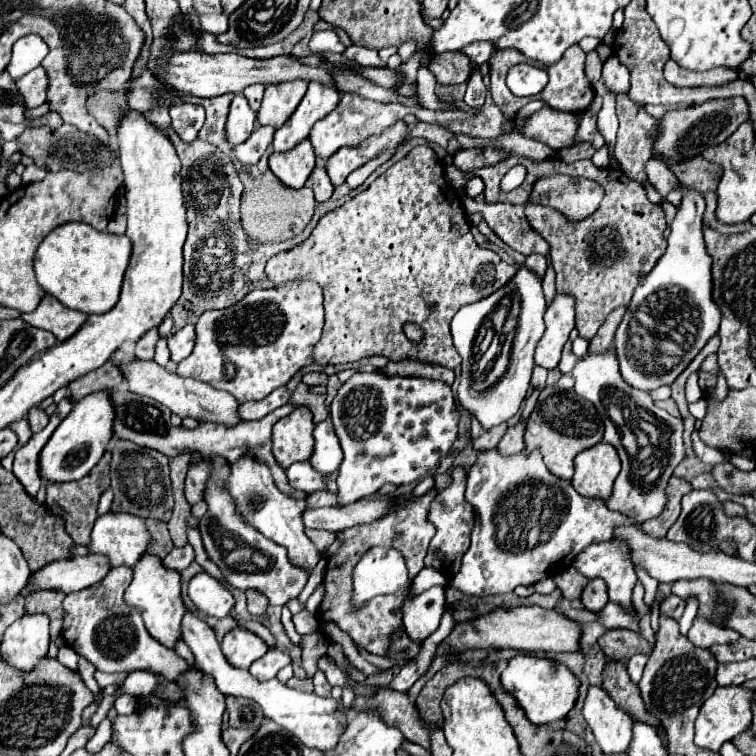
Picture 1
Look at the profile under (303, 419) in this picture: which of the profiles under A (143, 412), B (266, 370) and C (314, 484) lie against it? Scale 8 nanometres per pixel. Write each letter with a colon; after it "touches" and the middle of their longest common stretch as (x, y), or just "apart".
A: touches (272, 440)
B: apart
C: touches (295, 462)

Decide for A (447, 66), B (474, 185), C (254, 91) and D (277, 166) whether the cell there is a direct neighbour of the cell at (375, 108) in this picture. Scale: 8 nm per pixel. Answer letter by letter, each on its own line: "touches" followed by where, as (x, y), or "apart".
A: apart
B: apart
C: apart
D: touches (312, 147)

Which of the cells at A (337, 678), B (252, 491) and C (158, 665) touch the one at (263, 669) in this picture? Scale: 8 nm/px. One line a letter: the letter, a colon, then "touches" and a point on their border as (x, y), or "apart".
A: apart
B: apart
C: apart

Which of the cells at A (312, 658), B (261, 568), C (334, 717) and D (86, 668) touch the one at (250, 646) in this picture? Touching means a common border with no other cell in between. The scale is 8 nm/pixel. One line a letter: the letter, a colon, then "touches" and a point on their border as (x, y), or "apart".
A: apart
B: apart
C: touches (229, 661)
D: apart

